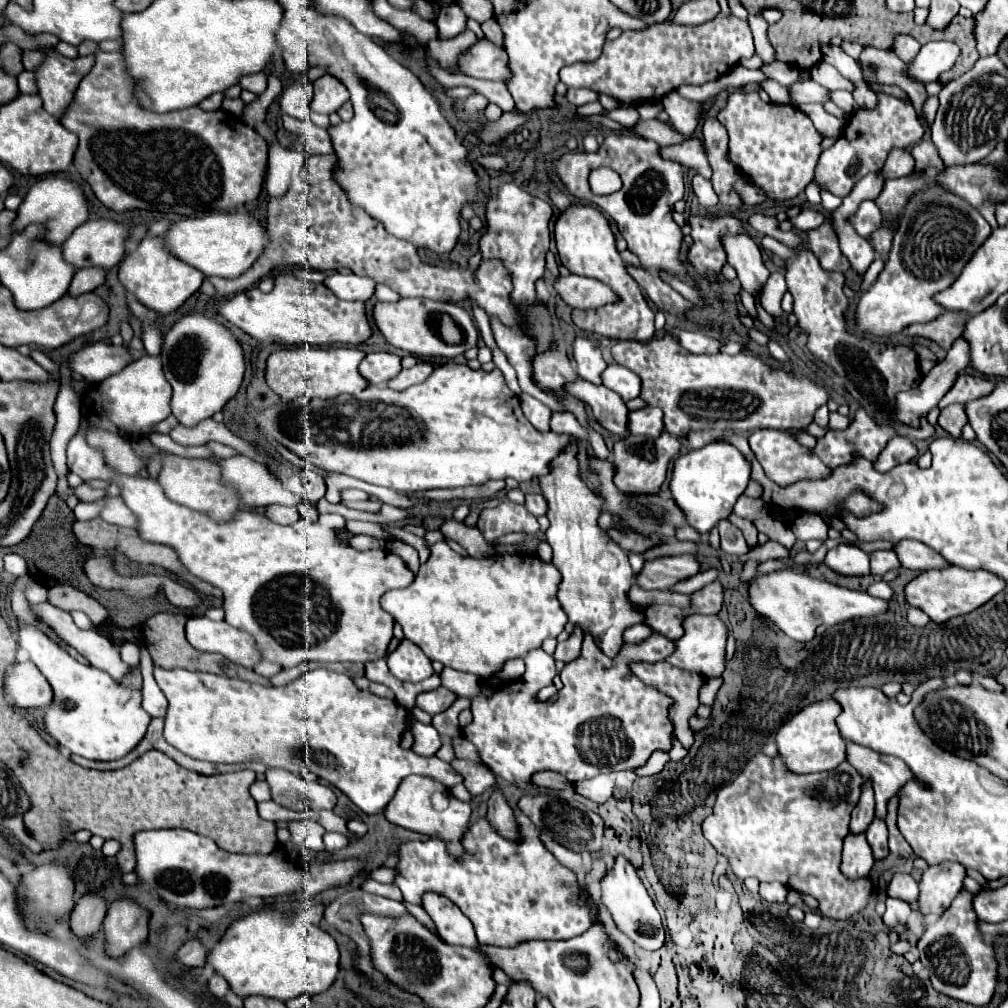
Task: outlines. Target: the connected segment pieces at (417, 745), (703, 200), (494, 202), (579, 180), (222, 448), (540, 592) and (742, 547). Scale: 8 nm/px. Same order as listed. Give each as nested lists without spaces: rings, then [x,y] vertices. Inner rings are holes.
[[[416,722],[412,726],[412,734],[414,734],[414,746],[412,750],[416,754],[422,754],[422,756],[434,756],[440,748],[440,736],[438,732],[430,726],[430,724],[422,724],[422,722]]]
[[[700,174],[694,176],[694,180],[692,180],[692,190],[694,190],[694,194],[698,196],[700,206],[712,208],[712,206],[718,204],[718,196],[716,196],[716,192],[714,192],[714,188],[712,188],[712,182],[706,180],[706,178],[702,178]]]
[[[514,182],[500,186],[496,196],[486,204],[486,232],[480,236],[480,252],[482,258],[500,258],[512,272],[514,304],[532,304],[536,298],[534,282],[544,274],[546,252],[550,250],[550,216],[552,208],[548,202],[528,194]]]
[[[614,132],[606,136],[604,144],[596,154],[564,154],[554,162],[554,168],[574,198],[598,206],[606,216],[610,216],[616,222],[620,234],[628,242],[628,250],[632,250],[640,258],[644,268],[668,270],[676,276],[686,276],[686,264],[678,262],[682,230],[672,218],[668,218],[668,214],[674,210],[674,204],[684,198],[684,174],[680,164],[662,160],[658,156],[658,148],[660,146],[652,140],[644,140],[634,134]],[[600,166],[610,166],[620,174],[624,182],[620,192],[614,192],[610,196],[592,194],[588,186],[588,174]]]
[[[208,442],[208,448],[214,452],[216,458],[232,458],[232,454],[240,454],[234,448],[230,448],[226,444],[220,444],[220,442]]]
[[[438,542],[438,544],[432,544],[430,546],[430,558],[420,564],[420,570],[414,578],[414,582],[406,588],[394,588],[394,590],[388,590],[380,604],[382,608],[392,614],[392,618],[402,626],[404,630],[404,636],[414,642],[416,646],[422,648],[422,652],[430,658],[430,660],[438,660],[442,662],[444,666],[448,668],[454,668],[454,670],[462,670],[462,672],[468,672],[468,674],[476,674],[480,680],[486,680],[486,678],[492,678],[496,672],[500,672],[504,668],[504,664],[508,660],[514,660],[514,658],[524,658],[530,650],[534,648],[540,648],[542,642],[546,638],[556,638],[562,630],[564,630],[564,624],[568,622],[568,616],[564,614],[564,610],[560,610],[560,602],[556,602],[556,586],[560,586],[560,572],[556,570],[556,566],[552,562],[542,562],[540,558],[536,556],[522,556],[522,554],[494,554],[494,556],[488,556],[488,558],[472,558],[472,556],[460,556],[456,554],[446,542]]]
[[[722,520],[718,524],[718,530],[720,530],[720,544],[722,544],[722,550],[726,554],[734,554],[734,556],[742,556],[748,552],[748,546],[746,546],[746,540],[742,536],[742,532],[728,520]]]

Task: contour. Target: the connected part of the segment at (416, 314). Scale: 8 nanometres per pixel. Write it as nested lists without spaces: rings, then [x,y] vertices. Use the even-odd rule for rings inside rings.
[[[402,298],[400,302],[394,302],[394,304],[388,304],[388,302],[378,302],[374,306],[374,322],[378,326],[378,330],[386,336],[386,340],[404,350],[404,352],[410,352],[410,354],[416,354],[420,358],[456,358],[460,354],[464,354],[468,348],[476,348],[478,344],[478,328],[472,320],[472,316],[456,306],[456,304],[440,304],[440,302],[434,302],[434,300],[428,300],[428,298]],[[448,314],[460,334],[462,334],[462,342],[460,344],[446,344],[440,336],[440,320],[442,316]]]

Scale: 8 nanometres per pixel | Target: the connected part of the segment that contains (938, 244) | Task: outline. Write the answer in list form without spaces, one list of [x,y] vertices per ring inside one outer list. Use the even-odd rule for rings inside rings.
[[[928,188],[916,194],[894,232],[892,250],[878,280],[864,292],[856,306],[856,330],[872,336],[892,336],[918,322],[930,322],[942,314],[932,296],[948,288],[962,272],[968,258],[990,236],[990,226],[982,214],[962,198]]]

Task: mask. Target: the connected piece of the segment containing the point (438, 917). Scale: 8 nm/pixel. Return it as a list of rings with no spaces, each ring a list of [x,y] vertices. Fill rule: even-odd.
[[[428,892],[422,896],[422,908],[430,914],[432,922],[436,924],[438,936],[444,942],[470,948],[478,946],[470,920],[448,898]]]

